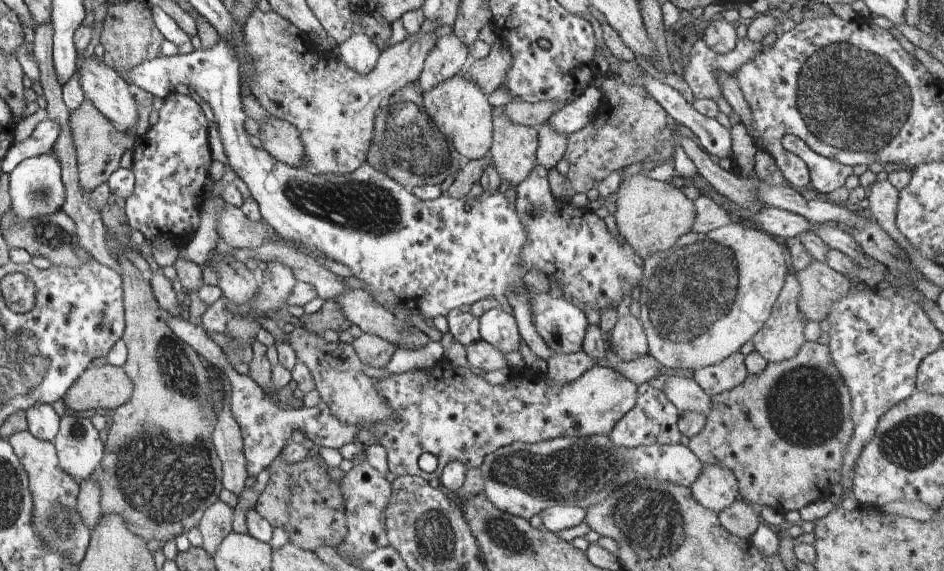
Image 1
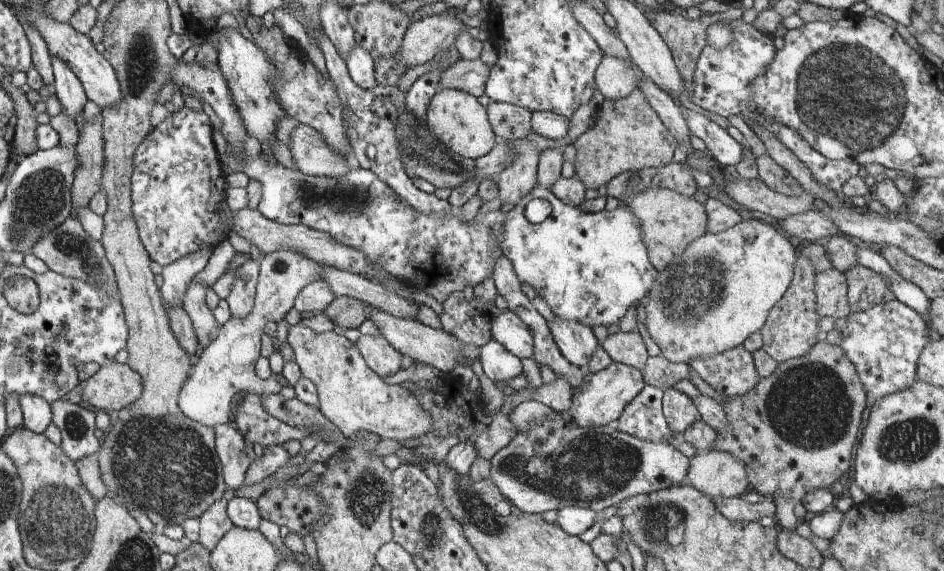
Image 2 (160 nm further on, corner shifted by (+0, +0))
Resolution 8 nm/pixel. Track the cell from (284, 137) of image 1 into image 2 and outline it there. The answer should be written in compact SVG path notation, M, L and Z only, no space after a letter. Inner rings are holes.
M301 123L290 134L288 143L293 163L311 176L340 178L350 172L347 158L324 144L324 137L312 126Z

